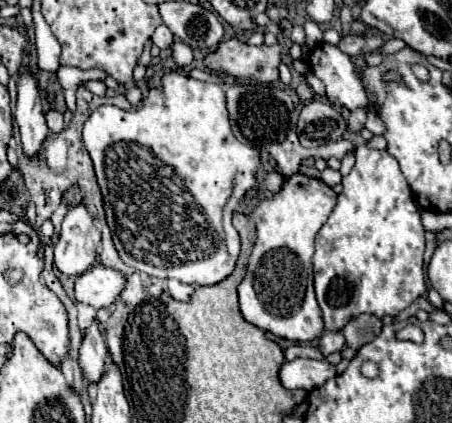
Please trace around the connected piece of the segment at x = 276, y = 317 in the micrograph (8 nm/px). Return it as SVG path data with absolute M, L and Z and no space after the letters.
M295 174L285 180L281 192L263 200L251 218L257 226L257 242L249 258L249 268L239 284L239 306L247 322L291 342L313 342L325 326L313 290L313 250L315 236L327 222L337 194L321 180Z

